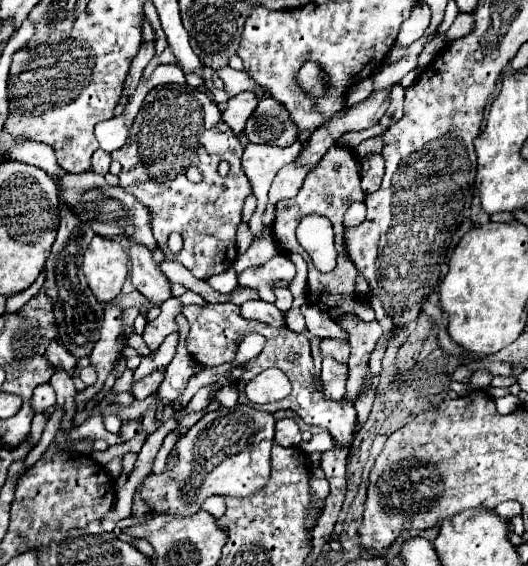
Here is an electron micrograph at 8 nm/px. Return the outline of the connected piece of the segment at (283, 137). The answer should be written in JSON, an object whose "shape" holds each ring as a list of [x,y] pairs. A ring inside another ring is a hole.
{"shape":[[[271,96],[259,100],[257,108],[253,110],[245,126],[245,134],[249,142],[283,146],[283,148],[293,144],[297,132],[299,130],[291,120],[289,112],[285,112],[285,106],[281,106],[281,102],[273,100]]]}

